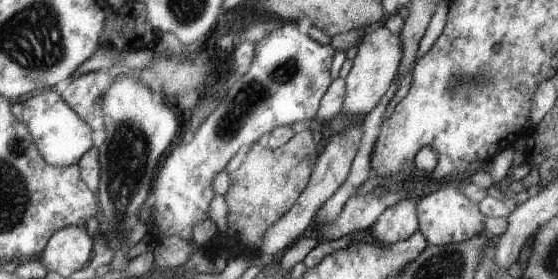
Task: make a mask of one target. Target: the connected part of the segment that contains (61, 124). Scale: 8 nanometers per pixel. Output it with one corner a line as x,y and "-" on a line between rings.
50,88
41,90
24,98
21,103
23,112
18,118
28,124
37,147
53,166
78,164
81,157
93,147
92,127
64,101
63,96
59,96
55,91

